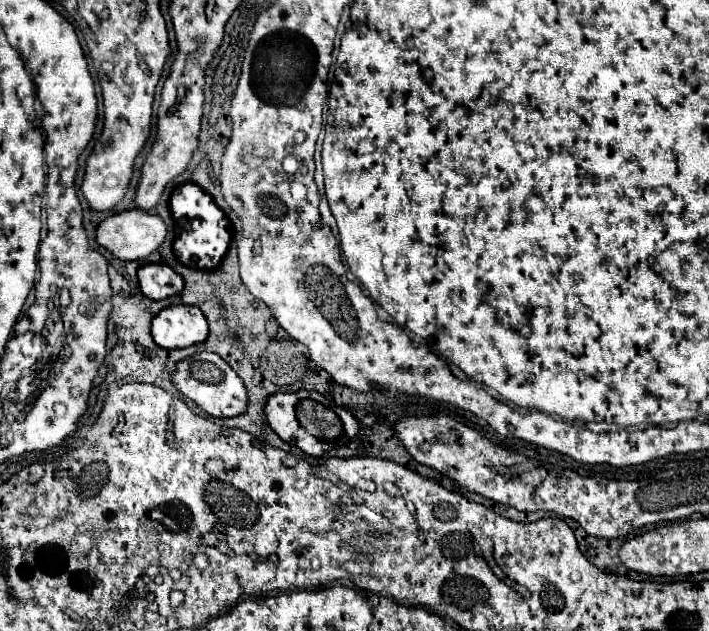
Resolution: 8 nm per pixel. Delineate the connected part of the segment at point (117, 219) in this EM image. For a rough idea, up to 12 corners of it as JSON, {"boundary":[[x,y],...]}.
{"boundary":[[142,209],[104,219],[96,241],[122,261],[140,261],[166,237]]}

